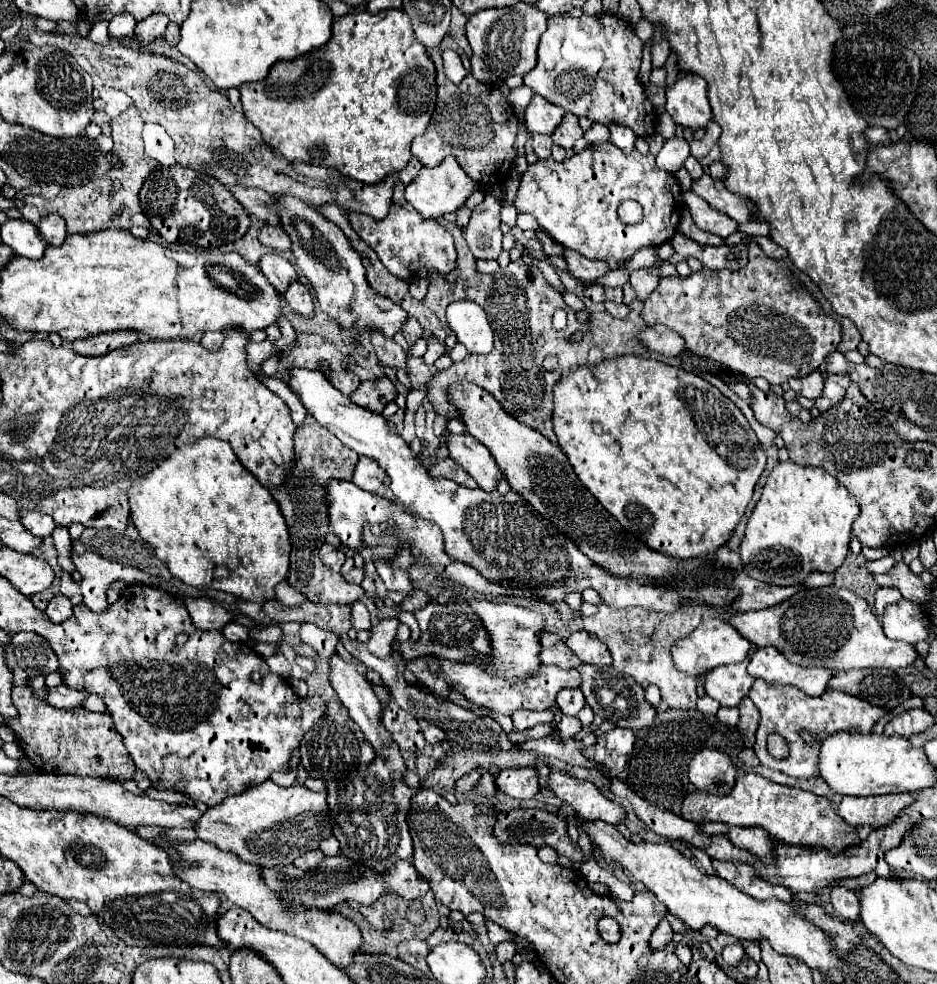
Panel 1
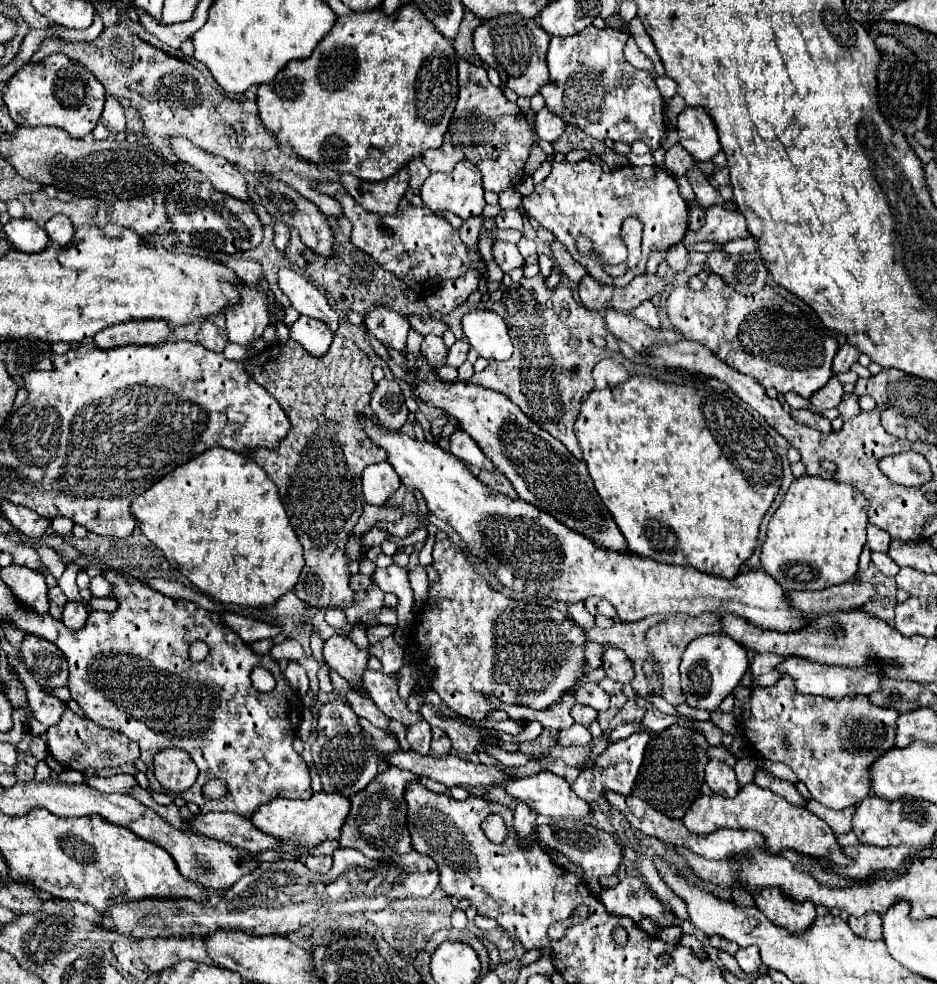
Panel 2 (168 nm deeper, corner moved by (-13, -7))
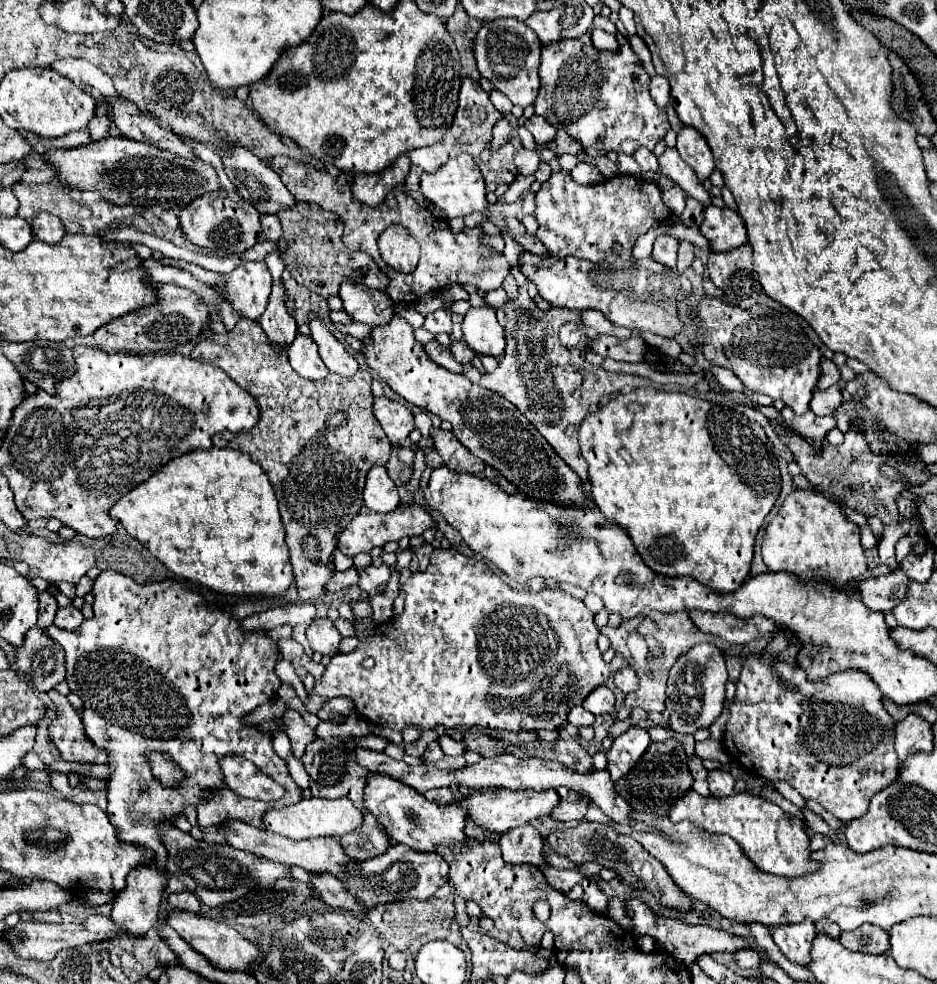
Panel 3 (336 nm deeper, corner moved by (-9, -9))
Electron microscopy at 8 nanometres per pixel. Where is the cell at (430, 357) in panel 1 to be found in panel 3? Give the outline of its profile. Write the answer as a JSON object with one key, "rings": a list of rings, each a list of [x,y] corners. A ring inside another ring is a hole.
{"rings":[[[456,341],[450,345],[450,349],[452,349],[456,361],[460,361],[460,363],[470,363],[476,357],[476,353],[466,345],[466,341]]]}

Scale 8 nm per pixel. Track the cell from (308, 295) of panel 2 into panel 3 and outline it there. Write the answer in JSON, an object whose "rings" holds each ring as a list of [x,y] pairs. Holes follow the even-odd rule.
{"rings":[[[318,317],[310,319],[310,331],[312,331],[312,339],[318,345],[318,353],[324,365],[328,367],[328,371],[340,377],[346,377],[346,379],[354,377],[358,371],[356,359],[344,349],[342,343],[338,343],[338,339],[326,329],[326,325]]]}

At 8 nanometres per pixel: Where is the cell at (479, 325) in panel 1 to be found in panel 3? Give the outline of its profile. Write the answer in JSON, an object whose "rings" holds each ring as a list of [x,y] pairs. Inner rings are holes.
{"rings":[[[482,305],[478,309],[470,309],[464,315],[462,331],[466,343],[478,353],[478,355],[492,355],[500,357],[504,353],[504,329],[496,319],[496,311],[488,305]]]}

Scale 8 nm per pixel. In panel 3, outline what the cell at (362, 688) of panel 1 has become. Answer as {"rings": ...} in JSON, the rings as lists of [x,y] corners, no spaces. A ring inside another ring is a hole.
{"rings":[[[328,617],[312,621],[310,627],[306,629],[306,639],[308,639],[312,651],[316,651],[320,655],[334,655],[334,651],[336,651],[334,645],[328,647]]]}

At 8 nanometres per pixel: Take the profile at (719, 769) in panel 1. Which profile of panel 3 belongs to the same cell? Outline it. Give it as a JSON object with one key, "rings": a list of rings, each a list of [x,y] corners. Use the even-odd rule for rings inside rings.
{"rings":[[[714,769],[708,773],[708,785],[710,785],[712,795],[716,795],[716,797],[734,795],[734,779],[730,773],[726,773],[722,769]]]}

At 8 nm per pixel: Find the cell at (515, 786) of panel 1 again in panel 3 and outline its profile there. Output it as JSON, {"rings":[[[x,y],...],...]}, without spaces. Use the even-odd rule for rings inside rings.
{"rings":[[[520,825],[500,837],[502,859],[506,863],[528,863],[528,865],[546,865],[542,859],[542,835],[532,825]]]}

